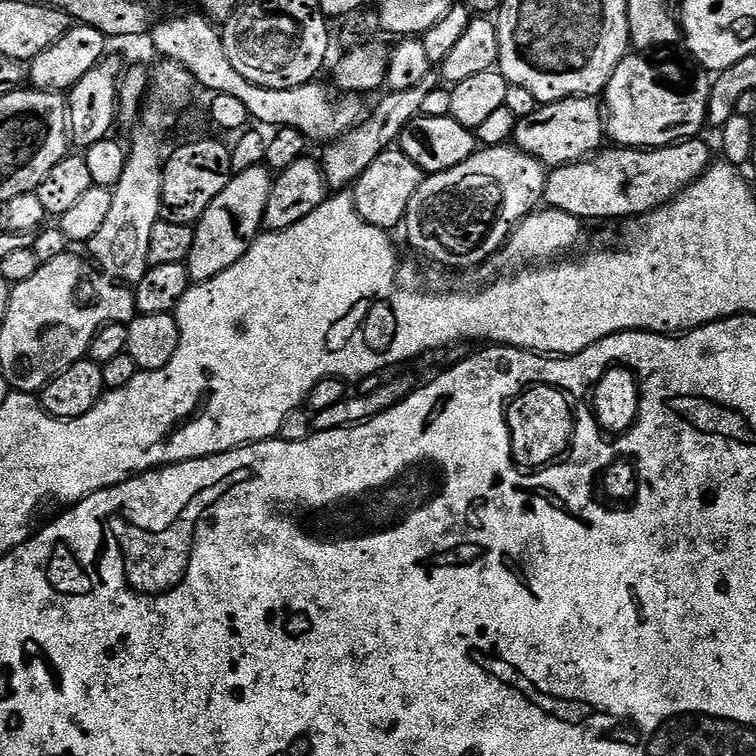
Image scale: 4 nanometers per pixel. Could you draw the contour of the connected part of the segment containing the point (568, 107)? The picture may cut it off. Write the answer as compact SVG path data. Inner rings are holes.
M568 96L549 104L540 104L526 118L516 121L515 147L540 161L545 169L576 164L601 151L606 140L604 113L599 99L591 96Z

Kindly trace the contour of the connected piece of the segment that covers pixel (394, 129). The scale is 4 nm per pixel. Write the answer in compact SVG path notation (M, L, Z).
M433 70L418 82L418 86L410 86L410 90L388 92L376 104L376 109L369 111L356 127L339 136L327 145L324 157L319 157L320 169L324 172L324 180L329 189L348 190L356 179L378 158L378 154L389 151L399 141L405 126L422 113L422 101L436 88L441 87L442 77L439 71Z

